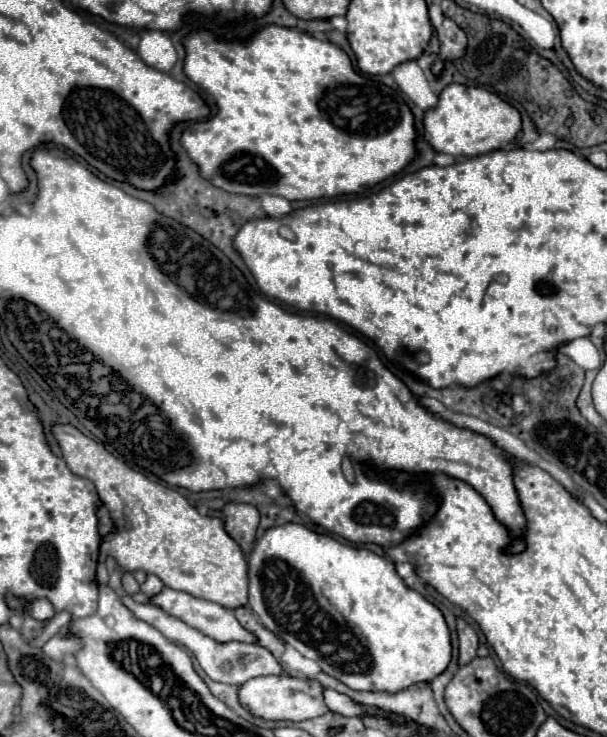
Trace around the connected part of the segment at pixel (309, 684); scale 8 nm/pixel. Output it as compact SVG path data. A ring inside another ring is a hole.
M281 673L277 677L261 677L261 679L249 679L239 689L239 699L249 711L257 717L271 719L271 721L303 721L313 719L319 715L329 713L325 701L323 701L323 685L313 679L297 679L287 673Z

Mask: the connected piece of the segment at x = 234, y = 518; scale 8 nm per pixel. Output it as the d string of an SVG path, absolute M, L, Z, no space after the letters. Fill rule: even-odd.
M227 503L223 515L225 515L225 529L229 531L229 535L243 547L245 553L249 553L255 543L259 511L253 505Z

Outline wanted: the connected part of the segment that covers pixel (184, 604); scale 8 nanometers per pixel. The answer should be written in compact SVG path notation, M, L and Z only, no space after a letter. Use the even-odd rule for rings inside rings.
M165 587L159 595L153 597L153 605L159 605L163 611L167 611L169 615L185 621L189 627L195 627L199 629L201 633L205 633L207 637L219 641L219 643L227 643L227 641L241 641L241 643L257 643L257 637L255 633L247 631L245 627L241 627L241 623L235 619L235 613L229 611L229 609L223 609L221 605L217 603L211 603L211 601L205 601L205 599L197 599L197 597L191 597L189 593L183 593L183 591L175 591L175 589L169 589Z

